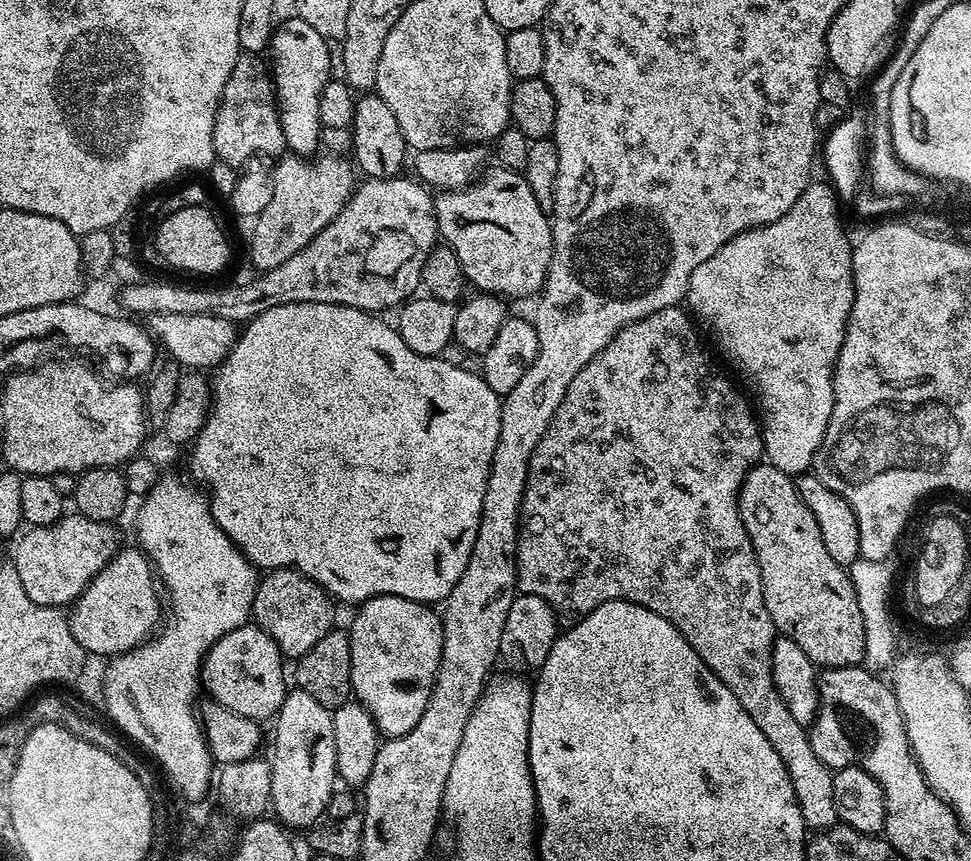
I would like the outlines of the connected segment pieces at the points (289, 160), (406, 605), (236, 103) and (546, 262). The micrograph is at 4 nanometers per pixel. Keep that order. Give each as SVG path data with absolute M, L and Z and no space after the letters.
M288 154L275 161L276 168L271 169L274 182L273 198L252 224L256 225L252 228L251 263L257 269L267 270L282 266L286 258L298 254L298 250L305 248L342 211L344 204L352 197L353 165L349 161L348 165L336 156L316 159Z
M375 596L355 609L356 617L350 627L350 678L352 693L374 718L376 727L385 737L401 736L422 718L426 702L436 685L436 671L442 658L444 625L441 617L431 612L427 603L401 596Z
M256 54L241 55L234 70L230 70L230 78L226 78L226 86L222 90L222 98L216 111L216 157L235 168L245 165L250 160L248 158L258 154L276 158L287 151L272 73L269 65L265 61L263 64L260 59Z
M501 166L494 168L493 172L485 171L478 182L455 190L441 191L435 197L436 230L439 239L458 258L464 271L464 279L471 287L472 284L476 287L473 289L501 298L535 297L543 289L552 257L550 216L542 210L542 206L538 206L538 198L534 198L534 193L519 171Z

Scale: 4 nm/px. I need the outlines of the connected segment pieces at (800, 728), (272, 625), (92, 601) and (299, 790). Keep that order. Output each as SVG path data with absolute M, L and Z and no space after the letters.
M677 306L675 308L667 308L666 310L658 310L646 318L635 320L632 324L628 324L626 327L621 328L620 333L615 336L615 338L613 338L613 340L611 340L592 361L586 366L582 366L582 370L578 370L574 382L570 382L570 386L566 390L566 394L562 398L562 402L558 406L558 410L554 414L554 418L546 430L546 434L542 434L538 446L534 450L532 457L528 460L528 477L526 478L526 486L524 487L524 497L520 503L520 533L516 539L516 587L521 593L526 595L537 595L538 598L545 599L561 621L568 620L567 622L575 622L582 620L584 617L589 616L599 604L605 604L607 600L628 600L632 604L642 606L646 610L650 610L654 614L666 618L666 622L673 624L682 634L682 638L686 638L686 642L690 642L690 646L698 654L698 658L720 679L721 682L723 682L726 686L726 690L730 690L730 694L734 694L734 698L738 698L742 710L746 710L746 714L750 714L750 718L754 718L754 722L762 730L762 734L766 734L766 742L770 742L770 746L774 746L778 758L782 758L782 762L790 774L790 786L794 786L794 798L798 802L798 810L802 810L805 829L823 830L825 828L831 828L838 820L836 807L834 806L834 782L832 781L833 769L827 768L822 762L822 758L818 758L818 754L814 754L814 746L808 737L809 729L805 727L805 725L798 723L797 720L791 716L790 709L787 708L786 702L782 702L782 698L774 686L774 678L772 677L772 644L777 640L778 633L776 627L773 626L770 614L764 605L764 587L762 586L762 578L760 577L760 567L756 561L756 555L754 554L754 546L746 534L746 526L740 517L740 487L744 481L744 476L755 466L755 464L761 463L762 457L764 456L762 428L758 423L757 417L755 420L755 418L751 416L752 408L746 401L744 401L743 394L740 393L739 390L736 389L714 365L712 365L712 356L706 349L704 349L704 344L700 341L700 336L696 333L695 326L692 325L693 317L689 315L687 311L684 313L682 309L683 307Z
M274 568L256 585L251 619L288 658L299 658L326 633L334 628L332 622L333 597L324 587L303 576L296 568Z
M121 547L116 555L109 560L106 567L85 586L82 594L71 605L70 611L72 613L68 612L66 617L74 638L88 654L93 657L96 655L111 658L143 644L157 631L156 623L160 620L160 600L162 604L162 596L158 591L158 580L154 575L154 568L149 557L145 556L139 547Z
M293 691L285 695L280 711L274 717L276 745L272 748L272 756L270 755L272 766L270 808L273 813L276 811L275 819L285 829L308 830L327 813L328 803L338 784L334 722L332 712L322 702L318 702L304 691Z

